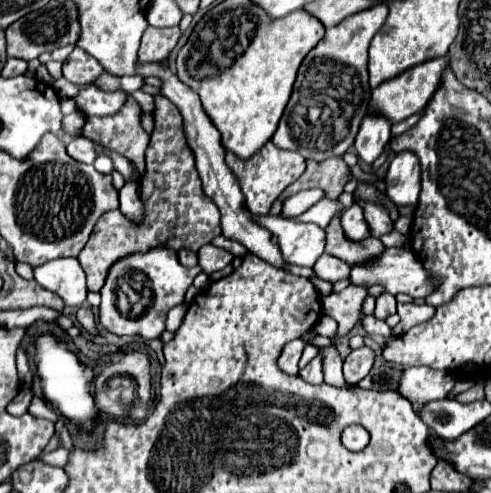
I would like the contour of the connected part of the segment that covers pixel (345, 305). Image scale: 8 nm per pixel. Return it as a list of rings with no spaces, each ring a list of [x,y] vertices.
[[[349,285],[347,289],[339,293],[331,293],[321,301],[323,313],[331,315],[337,321],[337,333],[331,339],[333,345],[337,339],[345,337],[351,333],[351,329],[359,323],[361,319],[361,305],[367,297],[367,287],[363,285]]]

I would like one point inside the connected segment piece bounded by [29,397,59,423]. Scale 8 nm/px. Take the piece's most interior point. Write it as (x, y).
(38, 408)

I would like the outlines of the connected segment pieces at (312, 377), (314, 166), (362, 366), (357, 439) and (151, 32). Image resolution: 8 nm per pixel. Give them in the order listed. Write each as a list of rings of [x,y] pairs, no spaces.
[[[321,351],[309,361],[309,365],[305,367],[305,369],[301,369],[299,371],[299,375],[307,381],[307,383],[313,383],[313,385],[319,385],[319,383],[323,383],[323,355],[321,355]]]
[[[331,157],[331,159],[325,159],[321,163],[307,161],[305,173],[295,183],[291,183],[281,193],[279,199],[285,201],[287,197],[299,193],[301,189],[313,189],[313,187],[323,189],[329,199],[337,199],[343,191],[343,185],[349,181],[349,177],[351,177],[349,167],[345,165],[345,161],[341,157]]]
[[[363,345],[359,349],[353,349],[347,355],[345,363],[343,363],[342,370],[346,382],[349,384],[357,384],[371,371],[373,363],[375,363],[373,349],[369,349],[367,345]]]
[[[349,425],[343,429],[341,433],[341,443],[349,449],[349,451],[361,451],[367,447],[369,443],[369,433],[361,427],[361,425]]]
[[[169,27],[169,29],[147,29],[147,37],[141,39],[141,49],[139,49],[139,63],[153,63],[165,59],[177,45],[179,41],[179,27]]]

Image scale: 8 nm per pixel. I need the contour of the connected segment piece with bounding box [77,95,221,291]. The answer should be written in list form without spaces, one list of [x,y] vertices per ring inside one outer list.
[[[163,95],[155,97],[155,105],[155,129],[151,133],[151,143],[145,153],[147,173],[141,181],[141,201],[145,205],[147,217],[141,225],[133,225],[121,215],[119,209],[115,209],[99,219],[87,247],[83,247],[77,257],[87,275],[89,291],[101,291],[107,271],[111,269],[111,263],[115,263],[115,259],[151,251],[151,247],[157,247],[159,243],[167,243],[167,247],[175,247],[175,251],[199,251],[199,247],[221,235],[219,209],[201,191],[193,151],[187,147],[183,117],[179,115],[179,109]]]

